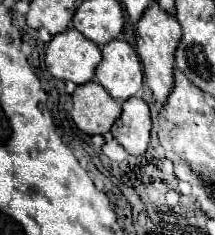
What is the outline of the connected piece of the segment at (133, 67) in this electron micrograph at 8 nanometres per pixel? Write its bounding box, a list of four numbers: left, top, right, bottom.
[96,41,142,101]

